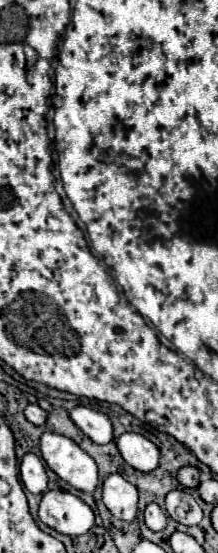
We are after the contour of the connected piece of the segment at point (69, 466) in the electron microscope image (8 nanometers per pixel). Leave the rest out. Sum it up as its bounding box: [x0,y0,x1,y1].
[41,432,99,494]

